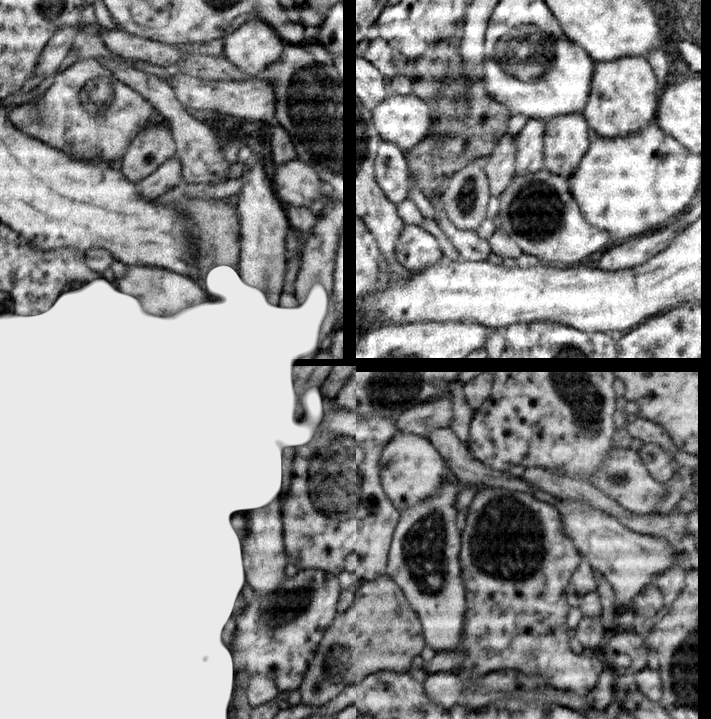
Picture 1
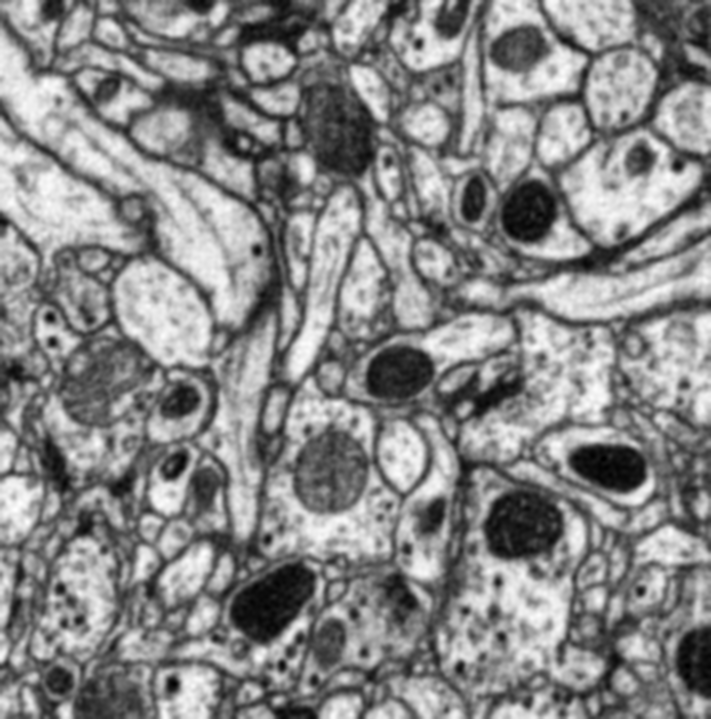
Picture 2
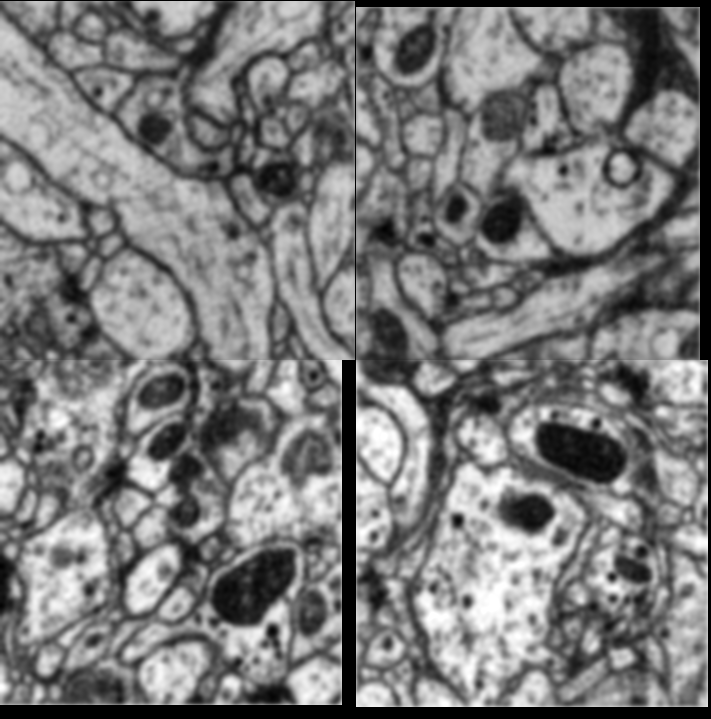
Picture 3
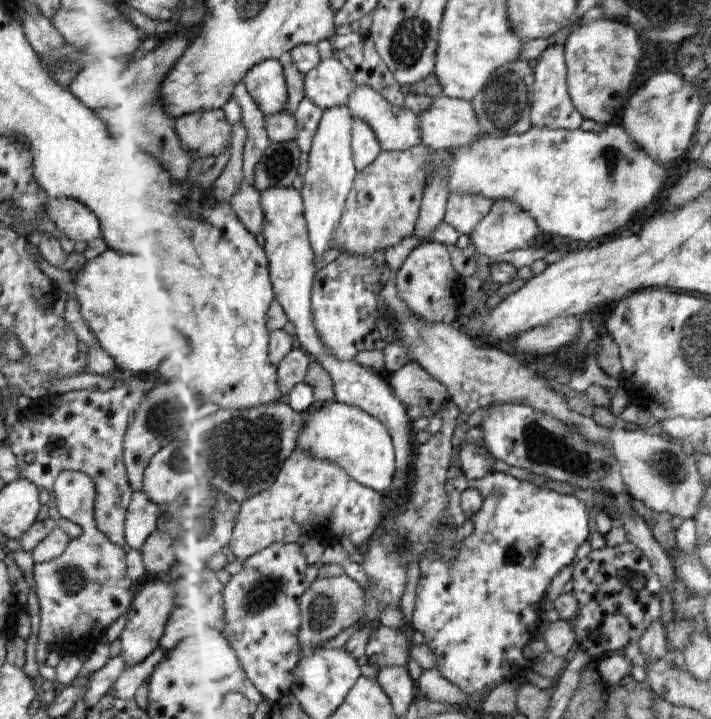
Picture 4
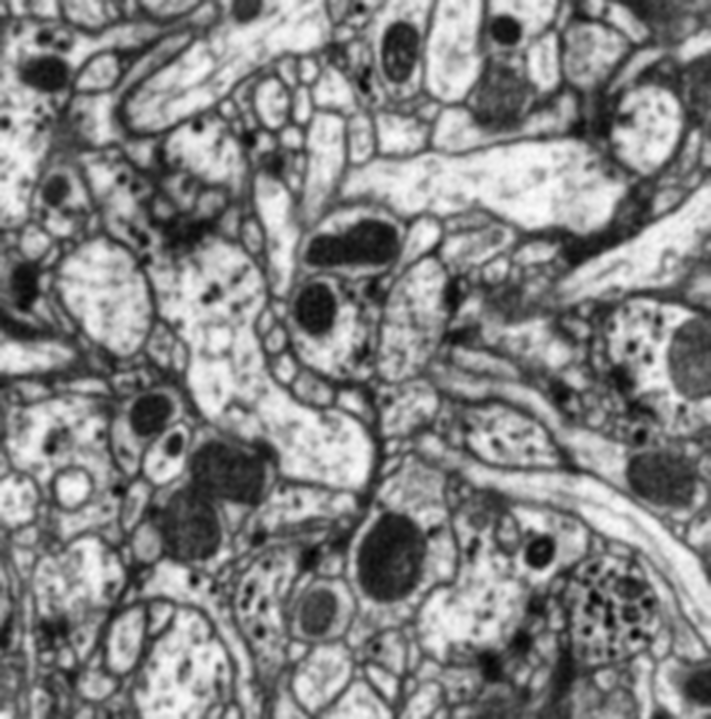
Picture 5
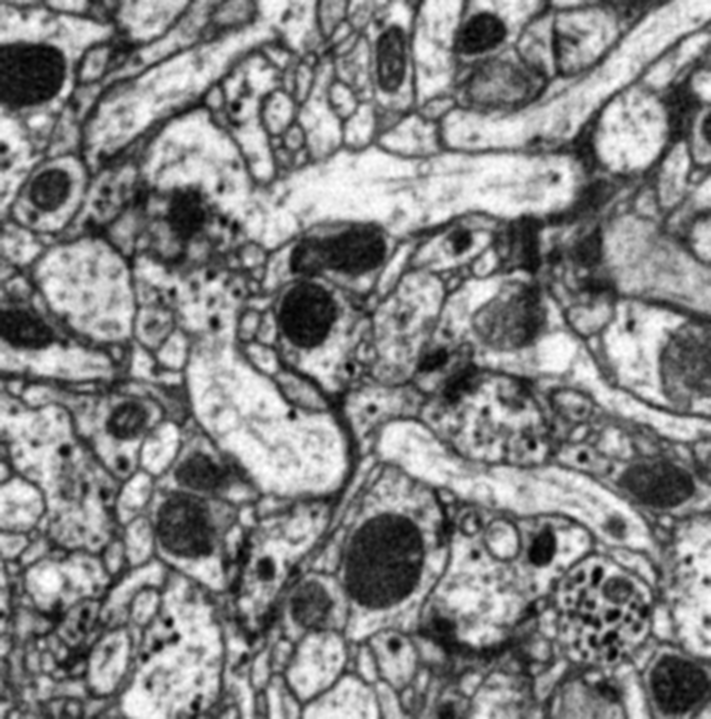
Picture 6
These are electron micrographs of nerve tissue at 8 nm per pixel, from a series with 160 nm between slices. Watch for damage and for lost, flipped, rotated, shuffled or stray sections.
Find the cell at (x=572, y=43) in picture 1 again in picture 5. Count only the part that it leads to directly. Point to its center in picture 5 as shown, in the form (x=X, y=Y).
(x=456, y=60)

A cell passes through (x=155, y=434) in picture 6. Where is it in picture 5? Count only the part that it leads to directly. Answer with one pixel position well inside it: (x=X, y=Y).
(x=168, y=457)

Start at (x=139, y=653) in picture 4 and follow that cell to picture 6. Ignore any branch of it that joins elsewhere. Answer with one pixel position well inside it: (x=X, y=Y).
(x=108, y=660)

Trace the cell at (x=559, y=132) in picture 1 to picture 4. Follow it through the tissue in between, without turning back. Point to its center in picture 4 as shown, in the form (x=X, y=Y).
(x=553, y=109)

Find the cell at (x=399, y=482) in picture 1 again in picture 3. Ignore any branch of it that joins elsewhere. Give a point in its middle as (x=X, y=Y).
(x=378, y=439)

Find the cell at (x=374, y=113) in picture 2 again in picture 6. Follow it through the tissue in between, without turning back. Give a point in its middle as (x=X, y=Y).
(x=414, y=137)

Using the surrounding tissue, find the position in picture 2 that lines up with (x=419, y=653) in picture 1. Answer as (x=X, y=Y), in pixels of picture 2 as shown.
(x=433, y=641)

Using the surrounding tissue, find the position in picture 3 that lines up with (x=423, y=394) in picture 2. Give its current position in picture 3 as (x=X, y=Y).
(x=420, y=381)

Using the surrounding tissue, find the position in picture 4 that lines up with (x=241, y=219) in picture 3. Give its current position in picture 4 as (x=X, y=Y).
(x=241, y=212)

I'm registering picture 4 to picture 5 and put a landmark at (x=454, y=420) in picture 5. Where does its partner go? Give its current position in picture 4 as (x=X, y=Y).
(x=453, y=413)

